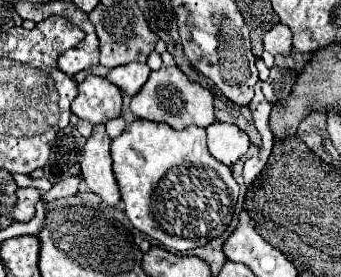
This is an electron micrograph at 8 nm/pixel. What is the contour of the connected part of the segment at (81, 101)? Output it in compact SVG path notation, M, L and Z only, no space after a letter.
M88 75L78 89L80 93L72 101L72 111L80 119L90 121L92 125L102 125L120 117L122 91L114 83L96 75Z

